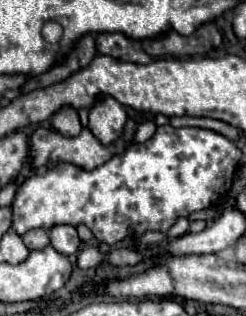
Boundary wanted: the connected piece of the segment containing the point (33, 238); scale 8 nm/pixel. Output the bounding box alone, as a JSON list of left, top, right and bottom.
[23,228,49,250]

